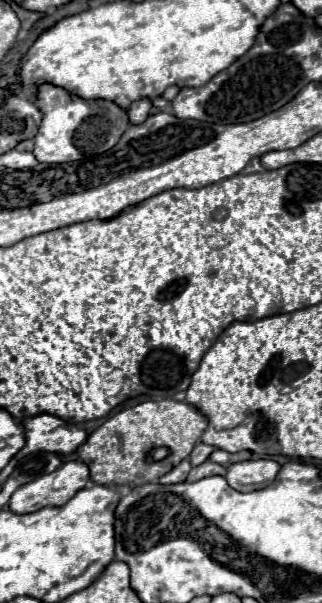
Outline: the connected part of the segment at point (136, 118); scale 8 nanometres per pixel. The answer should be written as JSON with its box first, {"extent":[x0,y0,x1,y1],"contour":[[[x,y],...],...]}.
{"extent":[128,100,152,124],"contour":[[[150,100],[134,102],[134,104],[130,106],[130,110],[128,110],[128,120],[130,120],[130,124],[142,124],[142,122],[148,118],[150,110],[152,110],[152,102],[150,102]]]}

